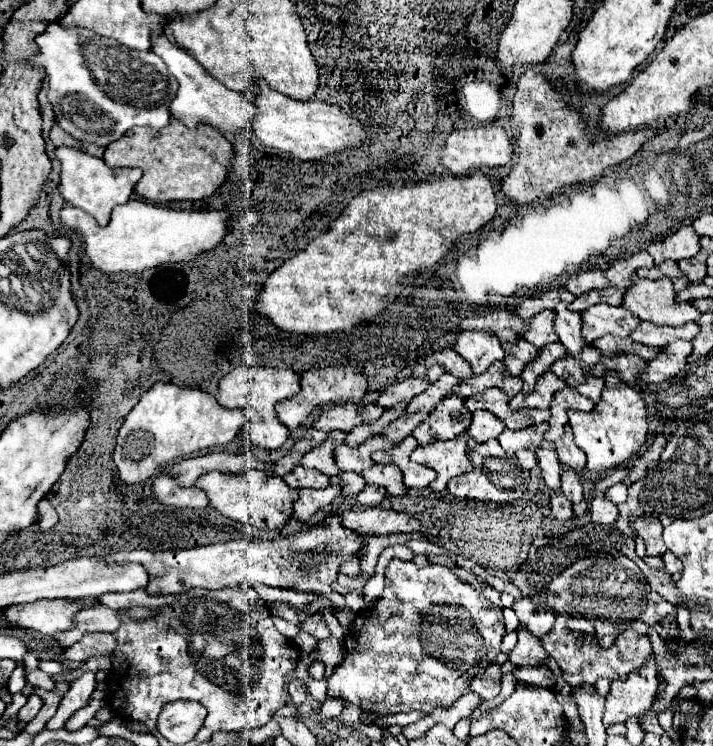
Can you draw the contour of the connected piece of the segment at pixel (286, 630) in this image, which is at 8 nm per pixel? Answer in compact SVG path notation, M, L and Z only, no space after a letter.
M273 616L273 622L275 622L277 630L279 630L283 636L291 638L291 640L299 634L299 626L295 626L295 624L291 624L291 622L287 622L287 620L283 620L283 618L279 618L279 616Z

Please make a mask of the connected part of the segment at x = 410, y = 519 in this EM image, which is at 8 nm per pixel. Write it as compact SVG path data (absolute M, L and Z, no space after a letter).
M367 508L367 510L341 510L337 512L343 518L343 524L359 534L375 536L375 534L393 534L393 532L417 532L419 520L413 514L393 512L383 508Z

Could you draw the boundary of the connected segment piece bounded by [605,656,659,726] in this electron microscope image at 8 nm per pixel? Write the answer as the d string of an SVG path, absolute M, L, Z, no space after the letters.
M651 656L649 662L629 678L613 680L605 702L605 726L625 722L629 716L639 716L653 704L657 682L657 662Z

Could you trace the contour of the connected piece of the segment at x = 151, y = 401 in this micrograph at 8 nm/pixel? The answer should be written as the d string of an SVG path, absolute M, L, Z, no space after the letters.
M157 382L127 414L117 436L113 460L125 484L145 482L147 478L153 478L155 472L159 472L157 468L167 466L167 462L175 462L179 456L189 456L199 450L229 444L243 430L243 426L243 410L223 408L209 392Z

